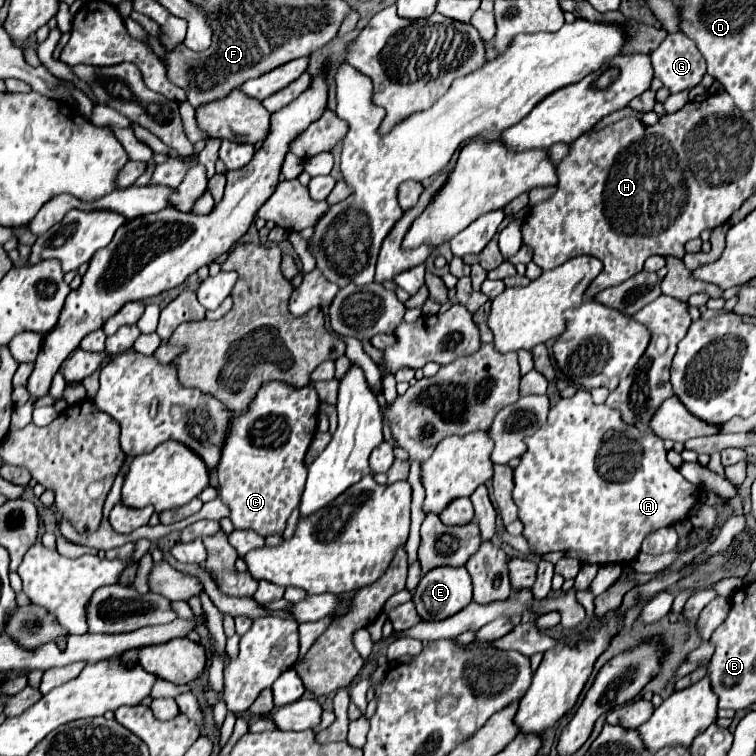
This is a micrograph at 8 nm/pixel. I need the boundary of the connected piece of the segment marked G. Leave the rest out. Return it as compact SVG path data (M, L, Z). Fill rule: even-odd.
M682 32L666 36L662 46L652 54L652 66L654 76L670 90L670 94L694 88L706 72L704 56Z

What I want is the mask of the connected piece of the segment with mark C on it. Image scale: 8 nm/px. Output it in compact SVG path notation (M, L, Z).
M270 380L260 386L246 412L232 412L216 476L234 528L248 528L260 536L284 532L304 492L306 452L317 429L319 404L312 386L294 388L288 382Z

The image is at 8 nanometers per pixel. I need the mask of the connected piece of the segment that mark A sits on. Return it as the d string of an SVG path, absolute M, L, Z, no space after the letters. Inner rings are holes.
M580 388L572 398L562 398L548 414L548 422L544 424L544 428L540 428L536 434L532 434L528 440L528 450L522 456L522 462L514 468L514 502L518 506L518 514L520 520L524 522L524 536L530 540L530 546L536 554L546 554L546 552L554 552L554 550L566 550L568 556L580 560L580 562L588 562L588 564L630 564L638 552L640 546L644 542L644 538L648 534L652 534L658 528L664 526L674 526L676 522L682 522L690 516L690 510L702 500L702 490L698 486L694 486L692 482L688 482L668 460L666 460L666 448L662 438L658 438L654 432L644 432L638 436L638 428L628 426L622 422L620 412L608 408L606 404L594 404L592 396L588 390Z

